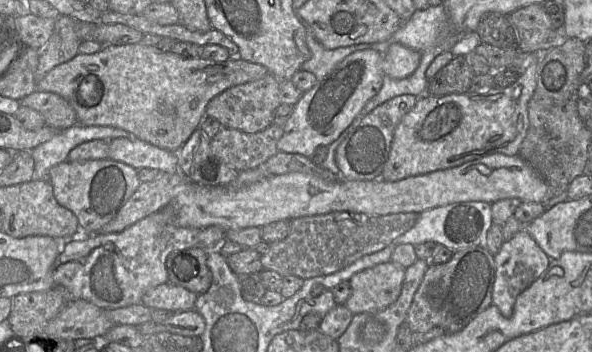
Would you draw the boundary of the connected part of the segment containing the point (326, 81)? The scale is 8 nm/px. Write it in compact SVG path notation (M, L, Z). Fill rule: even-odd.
M399 43L391 44L385 53L367 49L356 51L340 62L324 79L303 94L294 106L292 116L283 125L283 136L277 143L279 152L312 157L319 146L330 146L346 131L367 102L380 91L384 75L405 79L418 68L421 53Z

